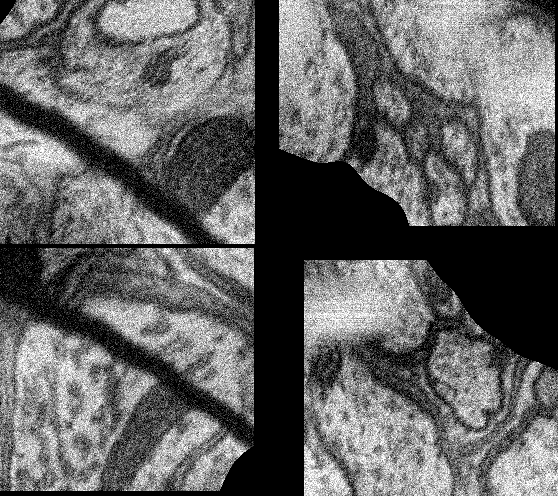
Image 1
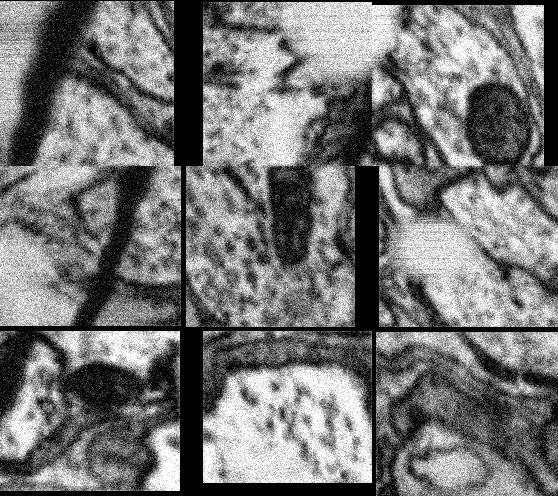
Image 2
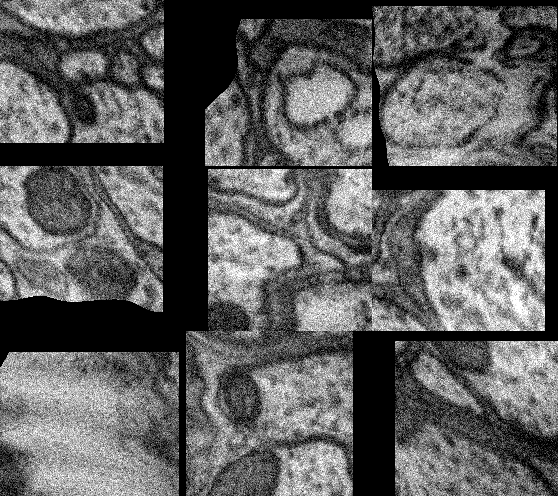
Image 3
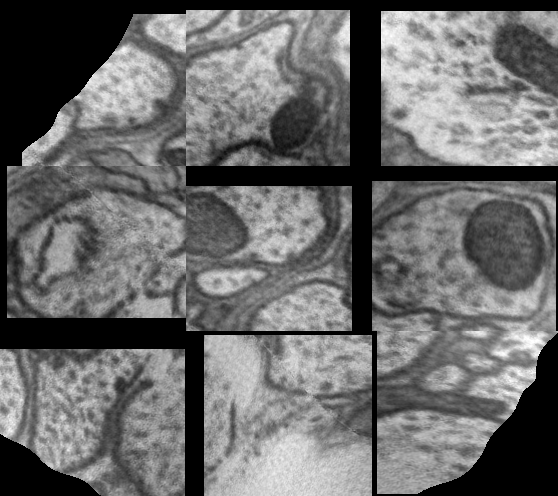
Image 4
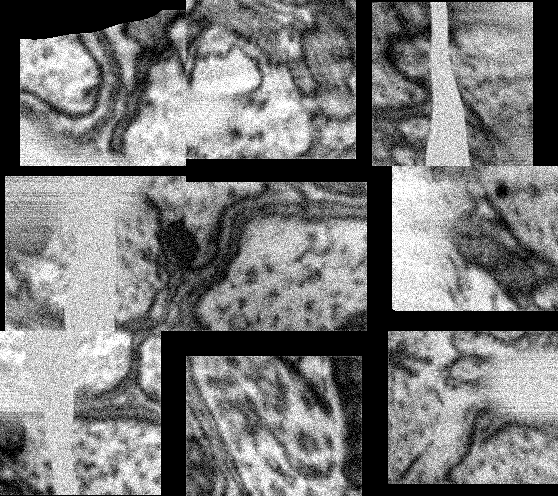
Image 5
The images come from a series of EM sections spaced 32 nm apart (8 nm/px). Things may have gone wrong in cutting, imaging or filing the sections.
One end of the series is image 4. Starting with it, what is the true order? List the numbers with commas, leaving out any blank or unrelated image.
4, 2, 1, 5, 3

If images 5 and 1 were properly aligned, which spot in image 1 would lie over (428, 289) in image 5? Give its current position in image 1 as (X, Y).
(285, 48)

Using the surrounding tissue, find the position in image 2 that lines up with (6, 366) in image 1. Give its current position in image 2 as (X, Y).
(507, 36)

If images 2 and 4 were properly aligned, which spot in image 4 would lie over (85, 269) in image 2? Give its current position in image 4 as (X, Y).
(322, 419)

